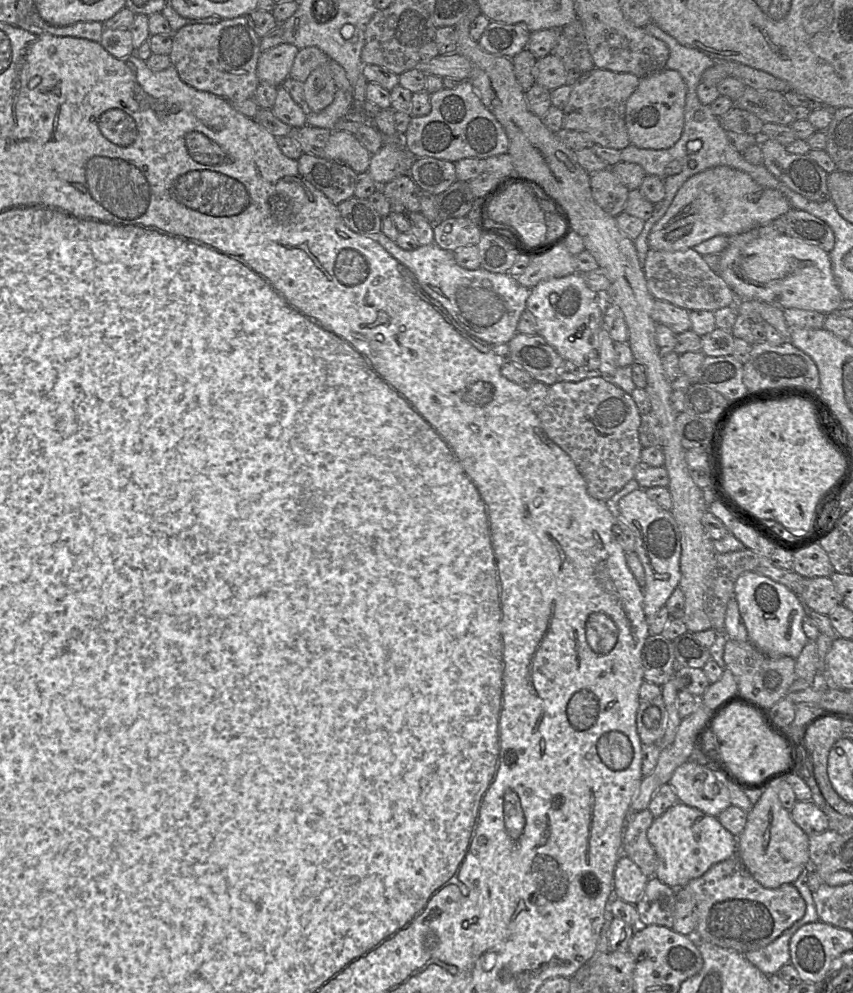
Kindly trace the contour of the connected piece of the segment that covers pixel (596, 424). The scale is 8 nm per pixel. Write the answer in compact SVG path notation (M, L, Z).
M598 372L579 382L556 382L548 386L543 409L537 414L547 436L574 462L586 482L589 495L600 501L608 501L630 480L641 462L642 446L638 429L641 414L630 394L611 383Z

